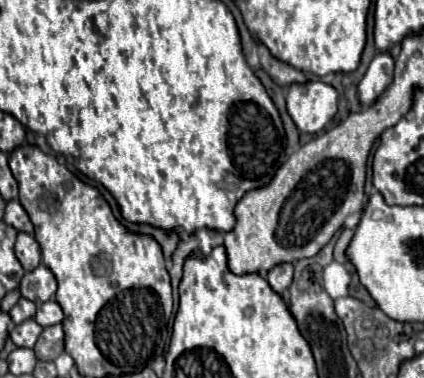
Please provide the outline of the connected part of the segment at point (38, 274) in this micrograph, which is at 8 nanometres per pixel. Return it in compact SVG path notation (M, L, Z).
M40 263L36 269L28 271L22 277L20 291L22 291L22 297L34 301L36 305L42 305L42 303L46 303L46 301L50 301L54 297L56 277L44 263Z

